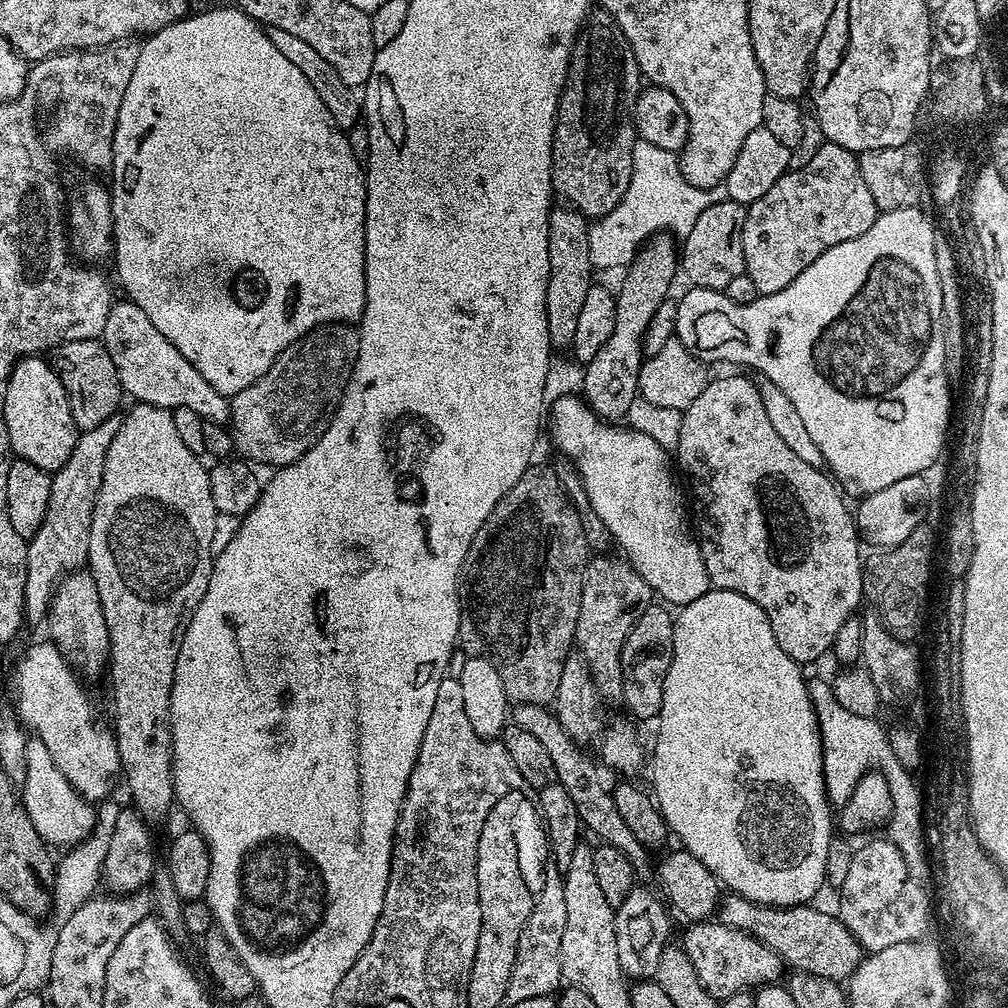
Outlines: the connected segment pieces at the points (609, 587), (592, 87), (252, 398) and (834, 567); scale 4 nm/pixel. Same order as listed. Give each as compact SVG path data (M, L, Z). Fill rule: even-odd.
M593 555L584 567L582 602L578 606L574 648L590 670L597 697L601 701L620 702L624 698L622 646L626 642L626 634L634 630L634 622L638 622L642 610L654 603L654 593L642 574L635 572L627 559L610 555Z
M606 11L589 12L572 47L568 76L560 89L560 105L556 111L556 129L552 139L552 187L555 195L587 218L608 215L630 184L634 146L638 139L636 128L632 125L632 107L641 87L642 77L634 50L630 50L630 42L626 34L622 34L618 22L614 22Z
M345 322L322 324L286 346L258 382L231 397L230 431L235 451L257 465L283 466L302 458L336 414L356 361L359 341L359 331Z
M720 376L709 379L706 390L690 402L690 406L682 413L682 434L678 434L678 446L674 449L674 460L679 471L688 475L690 492L690 508L694 513L694 528L700 541L702 562L706 566L708 583L712 588L730 590L734 594L742 594L742 598L750 598L754 606L762 606L762 614L770 622L770 630L774 630L774 638L778 638L778 646L790 654L790 658L801 666L815 662L819 656L828 656L834 638L838 638L838 630L847 620L853 619L855 610L864 600L862 586L862 537L856 530L856 517L851 507L844 505L845 497L835 479L827 471L810 466L798 458L794 451L782 442L781 435L773 429L772 423L766 418L765 407L762 406L762 394L757 381L747 380L744 376Z

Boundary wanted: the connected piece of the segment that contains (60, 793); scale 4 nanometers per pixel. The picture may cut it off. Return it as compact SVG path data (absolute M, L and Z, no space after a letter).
M32 738L26 746L26 778L22 785L22 799L26 814L30 814L30 822L34 822L34 830L53 849L69 850L81 844L92 832L96 824L96 808L70 786L66 774L58 770L50 750L46 750L46 742Z

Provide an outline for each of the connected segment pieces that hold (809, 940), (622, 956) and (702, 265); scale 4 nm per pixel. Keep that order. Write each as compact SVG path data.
M728 894L720 901L718 920L758 937L780 955L785 965L797 972L809 972L818 978L837 982L847 981L860 965L862 947L838 915L819 912L812 907L816 906L769 908L767 904L755 904L741 896Z
M644 886L633 887L626 894L623 902L614 910L618 966L622 966L625 977L632 982L653 979L658 970L658 958L662 958L664 949L670 944L668 931L671 930L672 924L668 921L669 909L666 907L665 901L655 891L653 892Z
M727 199L706 206L706 210L698 214L698 222L690 226L690 234L683 237L678 252L678 264L683 275L684 272L688 275L689 285L722 290L732 279L745 275L742 226L747 213L745 205Z

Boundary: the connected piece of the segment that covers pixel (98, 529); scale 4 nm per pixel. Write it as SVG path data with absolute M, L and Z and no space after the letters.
M139 402L131 405L128 413L123 413L118 434L114 434L114 442L110 442L110 450L106 450L106 466L102 466L102 486L98 490L98 498L94 502L94 518L90 522L90 538L88 539L87 571L92 573L94 586L98 586L98 598L102 602L102 614L106 618L108 631L108 655L110 669L112 668L112 704L116 707L116 724L114 735L116 749L120 759L122 780L128 783L128 792L132 795L131 807L140 813L149 825L156 823L174 808L174 793L172 790L172 725L168 719L170 710L170 694L174 682L174 666L178 662L178 650L182 646L182 638L186 634L186 626L194 614L194 610L202 602L206 594L208 579L212 573L213 556L210 554L210 537L214 535L214 518L217 510L214 498L210 498L210 478L205 461L195 456L186 445L174 427L171 411L158 406L150 406Z

